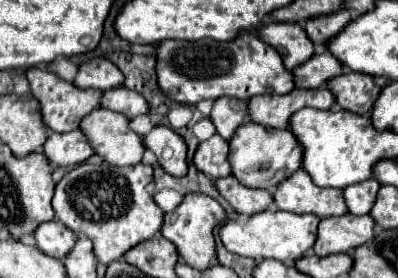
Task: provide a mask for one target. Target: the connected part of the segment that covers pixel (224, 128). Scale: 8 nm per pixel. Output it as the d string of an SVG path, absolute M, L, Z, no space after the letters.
M221 97L221 99L217 99L213 103L209 119L213 121L217 133L223 139L229 141L231 135L233 135L233 131L243 121L247 121L247 103L241 101L241 99L233 99L233 97Z

